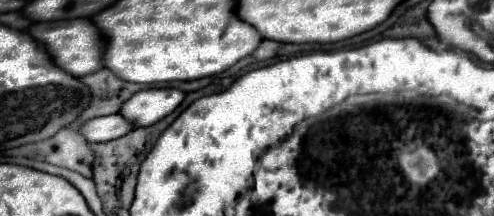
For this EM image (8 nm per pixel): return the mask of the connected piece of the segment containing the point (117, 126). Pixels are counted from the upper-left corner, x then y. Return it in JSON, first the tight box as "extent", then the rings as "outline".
{"extent":[80,113,134,143],"outline":[[[116,113],[116,115],[106,115],[106,117],[90,119],[88,123],[84,123],[84,127],[80,129],[80,133],[90,143],[104,143],[104,141],[118,139],[118,137],[126,135],[132,129],[134,129],[132,121],[128,121],[120,113]]]}

